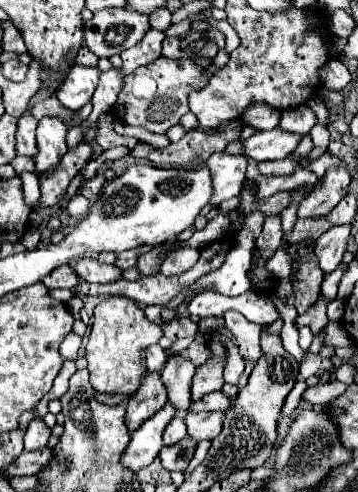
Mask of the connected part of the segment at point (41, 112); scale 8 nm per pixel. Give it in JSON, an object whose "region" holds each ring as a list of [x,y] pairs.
{"region":[[[51,95],[49,99],[45,101],[39,101],[35,107],[33,107],[33,117],[35,119],[43,119],[43,117],[59,117],[61,121],[69,121],[75,117],[75,111],[67,109],[65,105],[59,105],[59,99],[55,95]]]}

